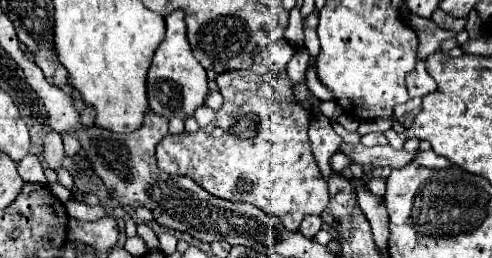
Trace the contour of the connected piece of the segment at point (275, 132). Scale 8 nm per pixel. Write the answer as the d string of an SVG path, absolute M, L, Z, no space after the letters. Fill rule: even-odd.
M276 40L264 48L256 58L252 68L218 74L216 84L224 96L224 104L216 110L212 126L200 128L194 134L168 134L160 140L156 148L158 166L170 176L188 176L198 186L202 186L212 196L248 202L262 208L266 214L282 218L282 224L288 230L298 230L300 222L310 214L320 214L328 204L328 184L320 176L320 170L310 152L308 126L312 114L294 98L294 82L286 74L286 64L296 54L296 48L288 40ZM210 128L222 128L222 136L216 138L210 134Z

